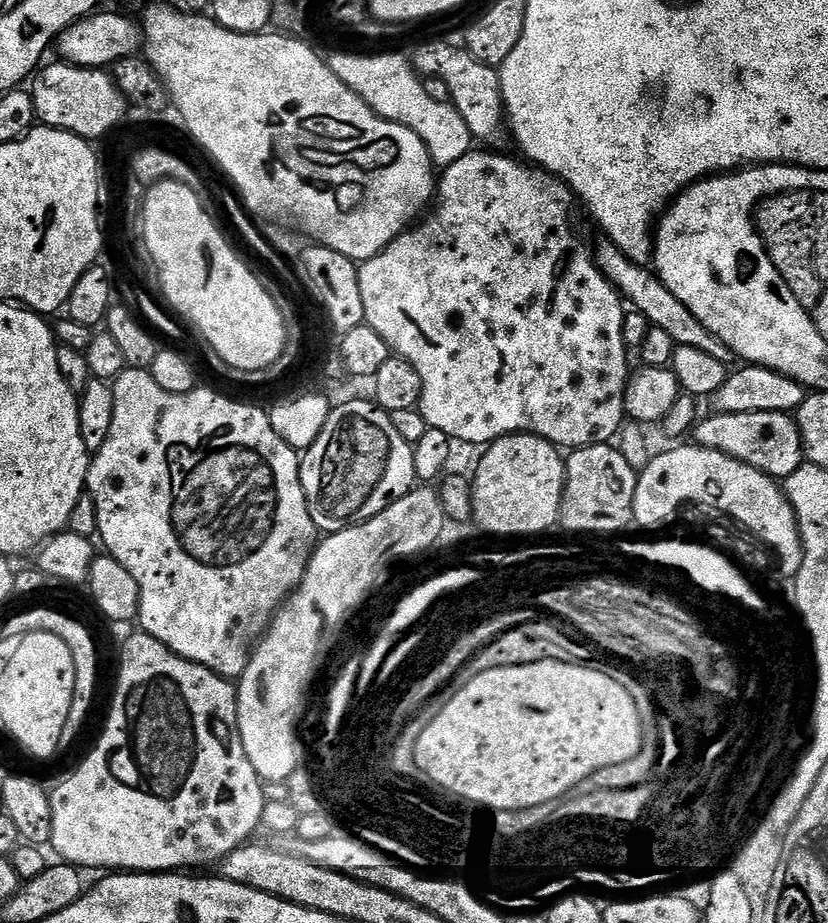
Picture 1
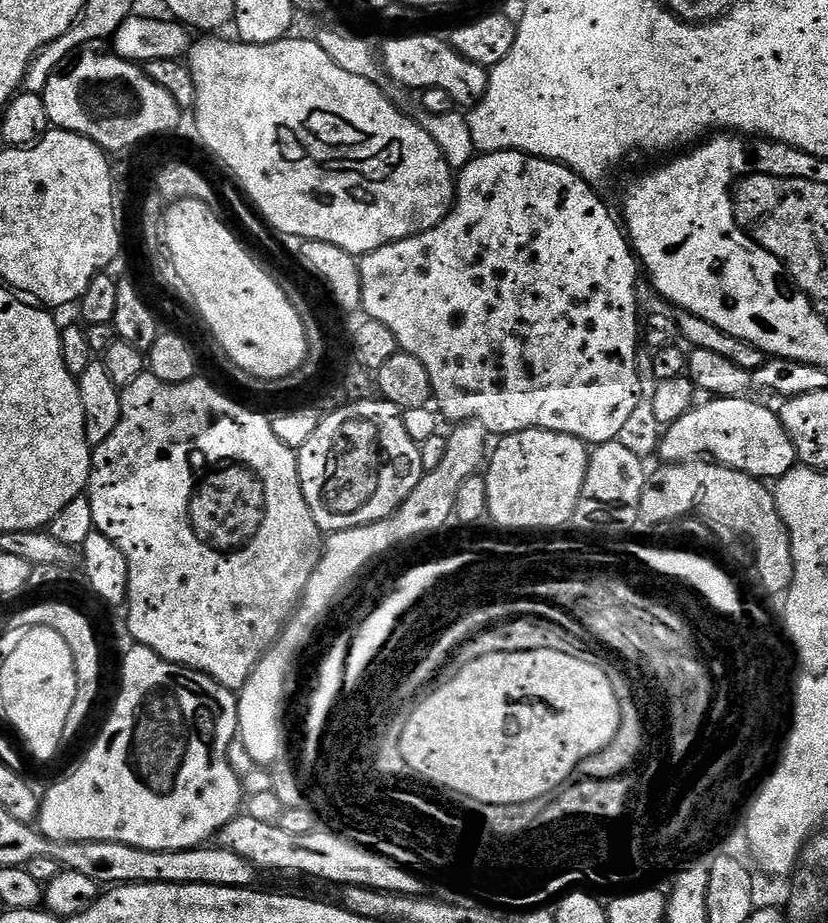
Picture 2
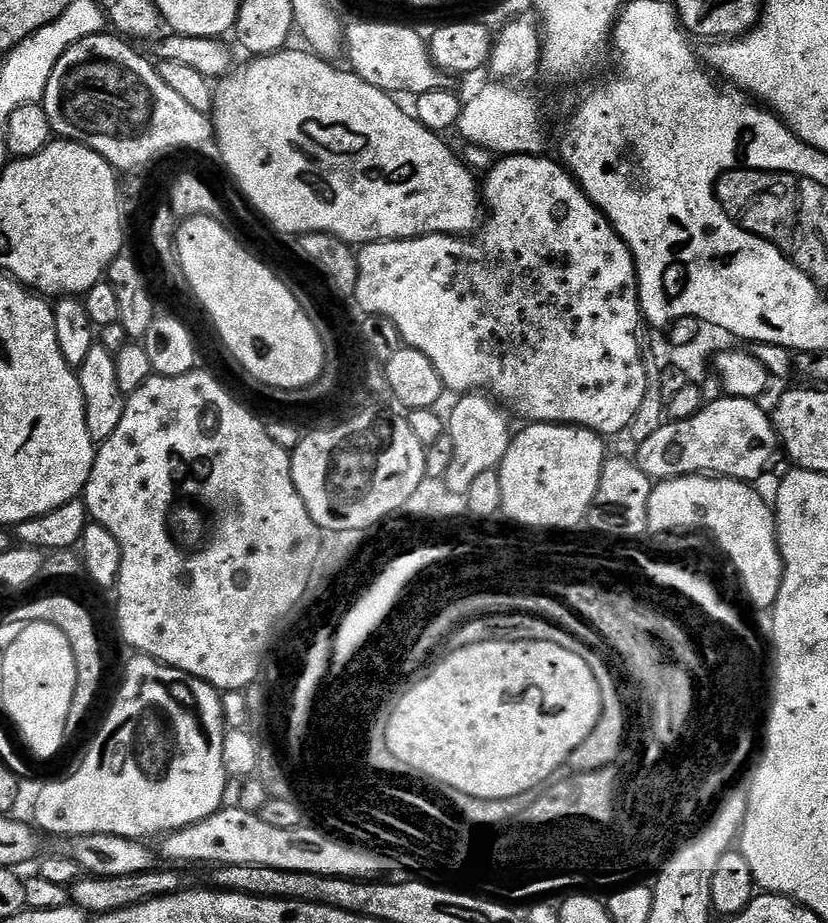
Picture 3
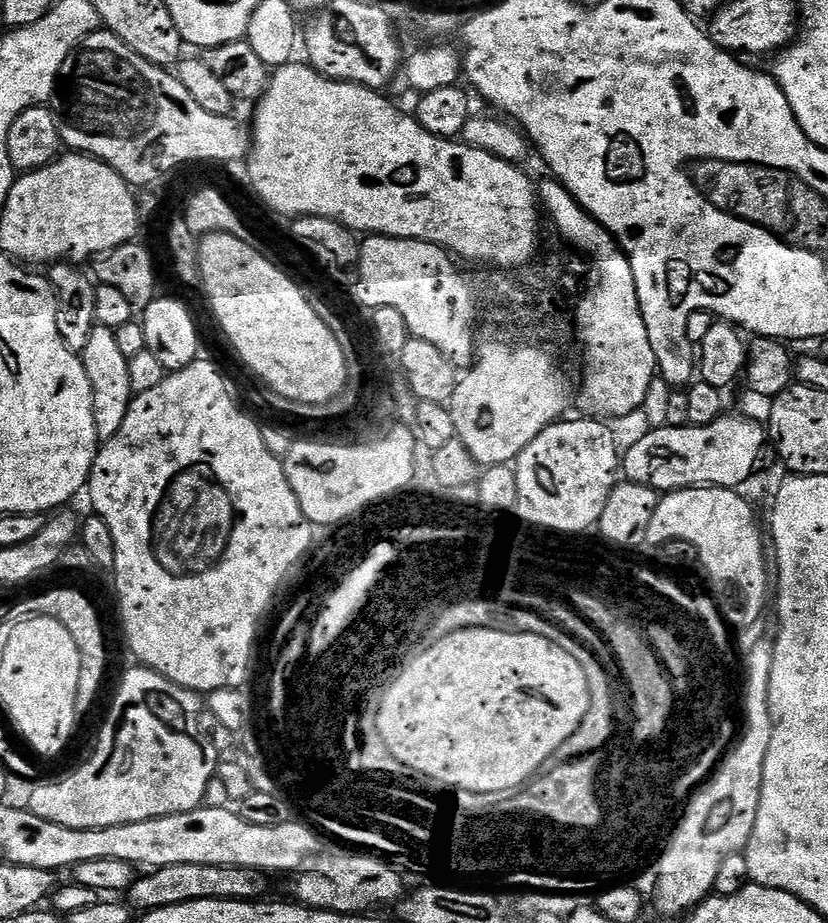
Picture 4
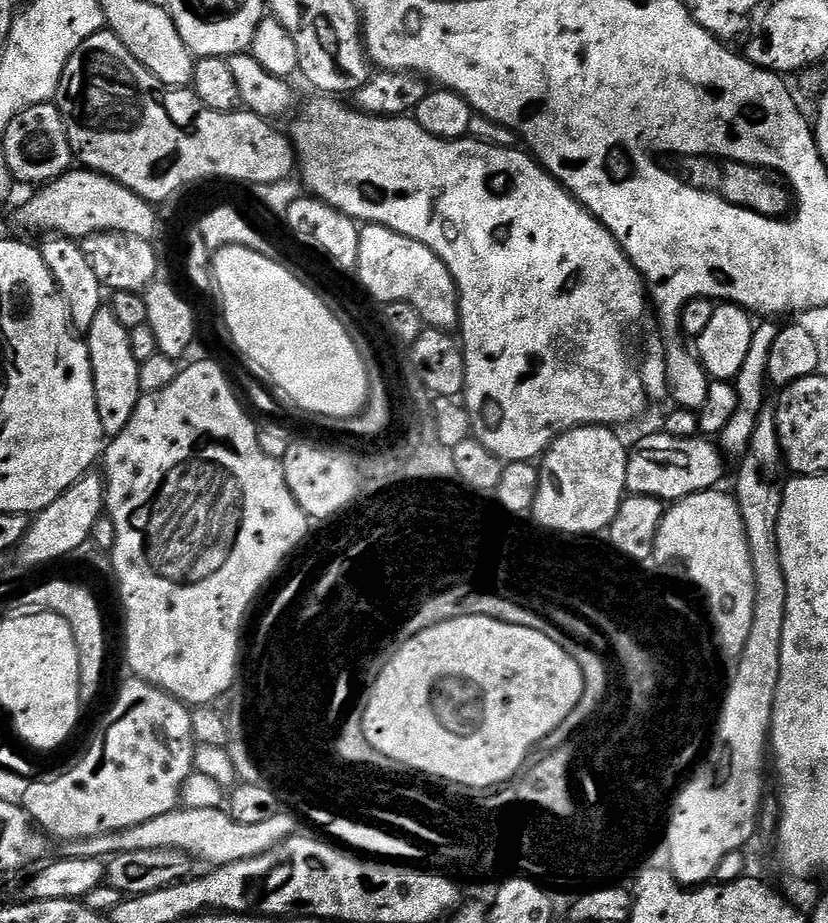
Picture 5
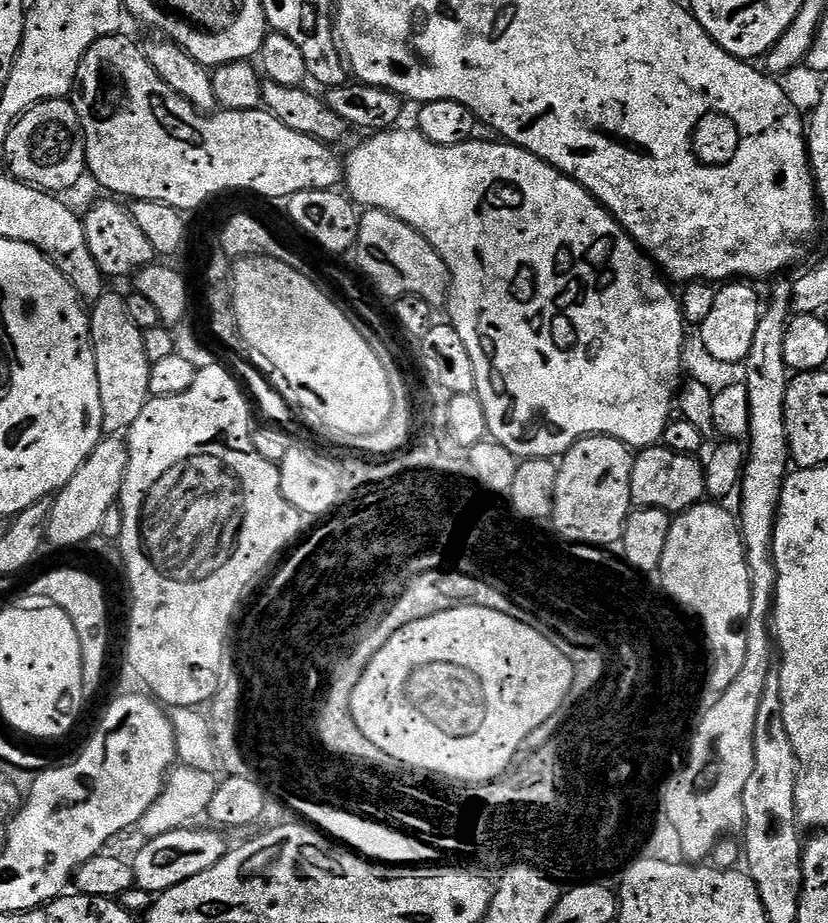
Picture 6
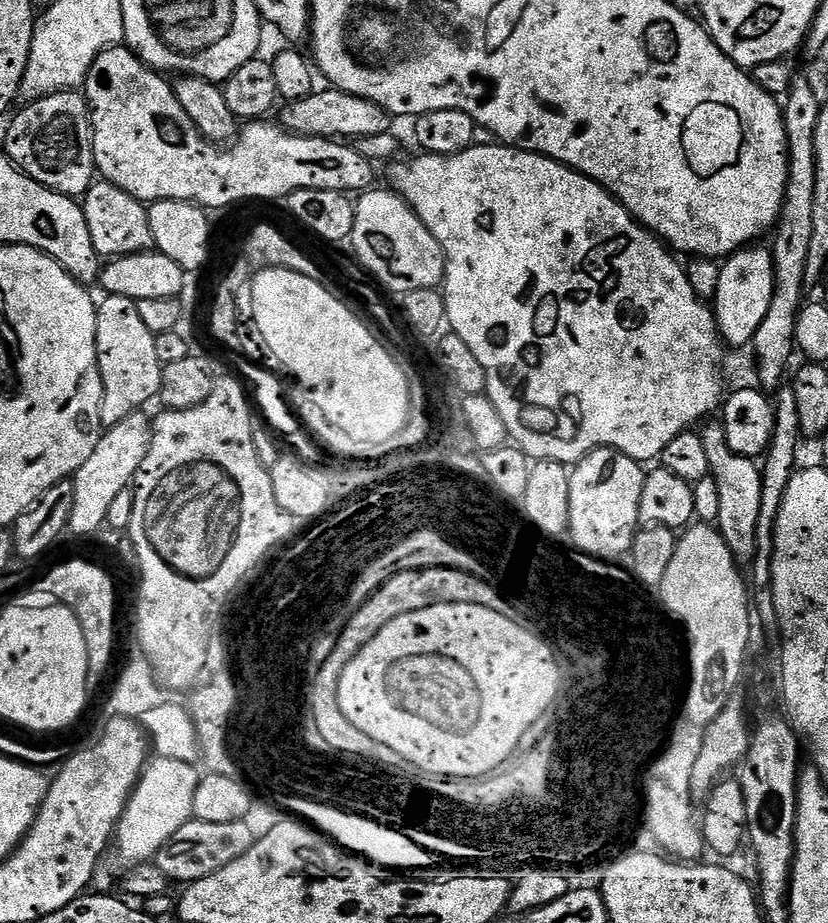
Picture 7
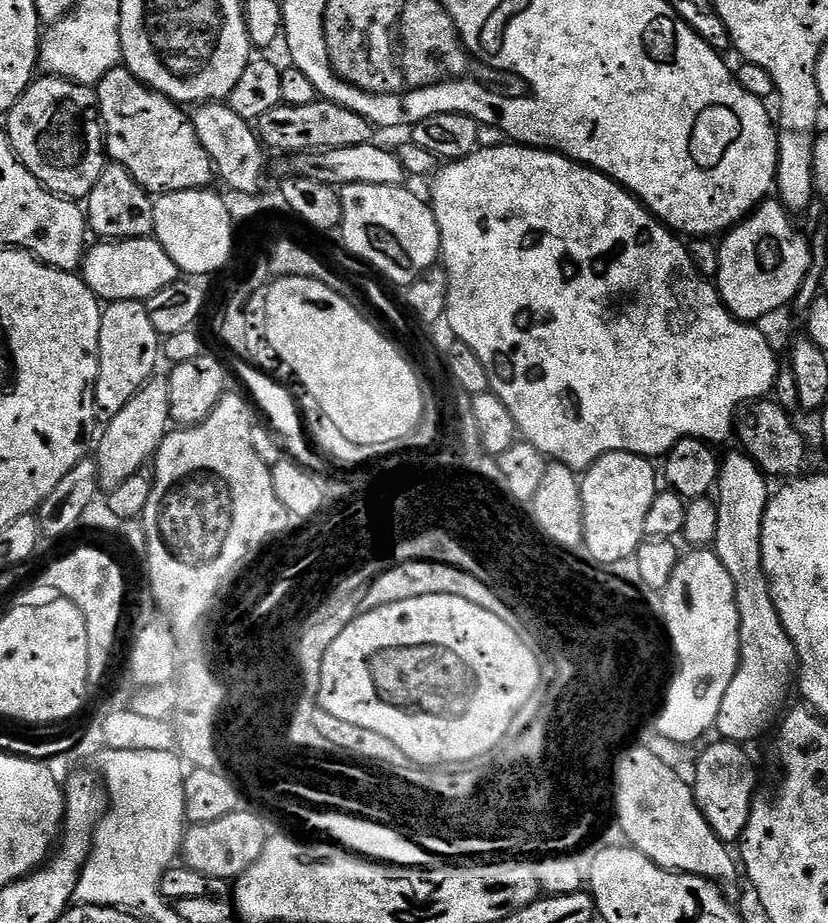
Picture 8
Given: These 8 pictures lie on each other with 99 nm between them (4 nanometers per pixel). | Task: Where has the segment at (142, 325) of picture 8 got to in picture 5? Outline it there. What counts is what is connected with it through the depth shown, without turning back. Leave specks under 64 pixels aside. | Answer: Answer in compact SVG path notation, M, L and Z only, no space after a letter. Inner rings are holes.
M101 307L98 318L86 333L86 343L92 373L94 374L94 394L98 402L98 418L102 422L105 437L117 436L130 422L142 395L140 390L140 364L134 358L130 346L130 330L114 318L111 307Z

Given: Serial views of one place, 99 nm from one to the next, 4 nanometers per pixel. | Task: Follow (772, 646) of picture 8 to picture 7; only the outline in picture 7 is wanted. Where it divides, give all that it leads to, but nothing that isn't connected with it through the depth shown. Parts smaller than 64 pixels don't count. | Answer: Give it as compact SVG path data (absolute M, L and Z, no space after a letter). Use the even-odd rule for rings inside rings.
M712 418L705 421L700 428L702 446L705 447L706 458L709 459L709 475L718 488L718 498L721 500L721 509L716 523L723 540L733 556L740 562L751 561L756 552L756 526L762 492L762 474L755 459L748 456L734 454L726 442L725 426L723 421Z

